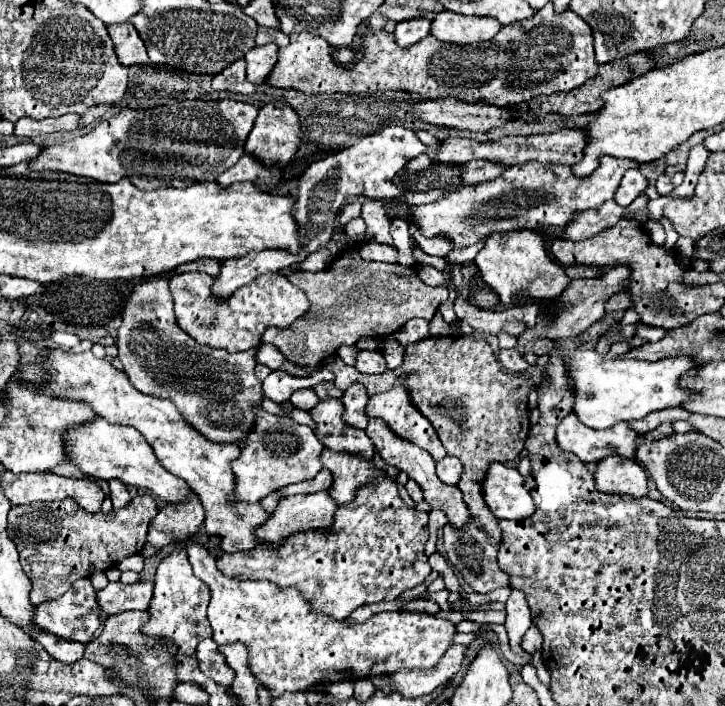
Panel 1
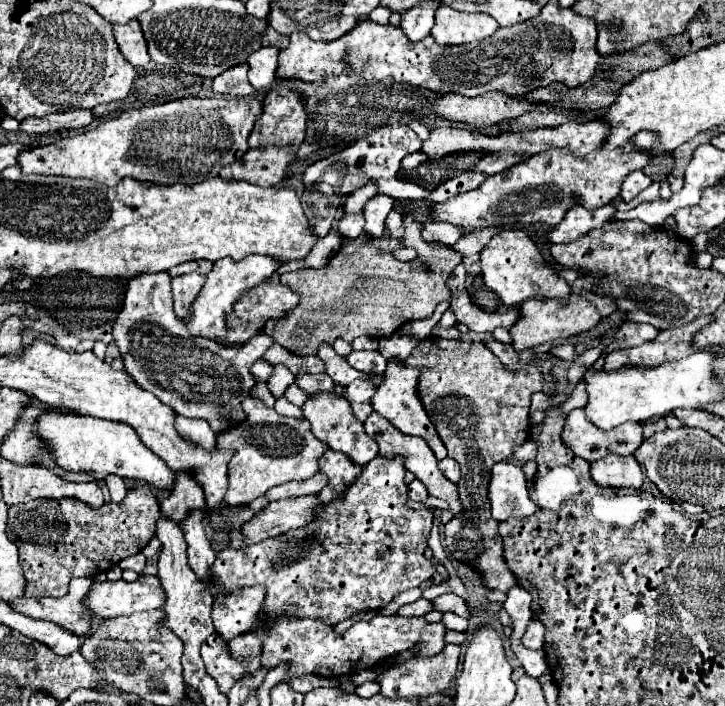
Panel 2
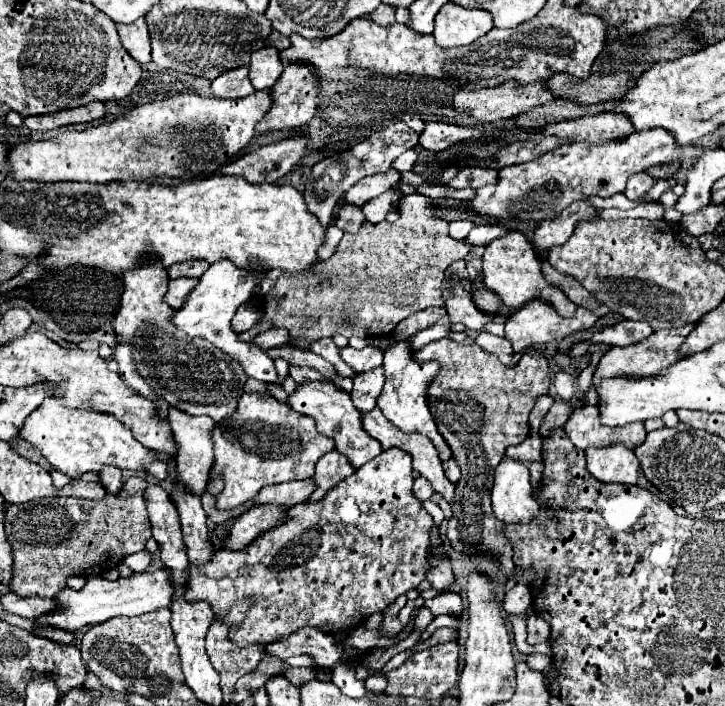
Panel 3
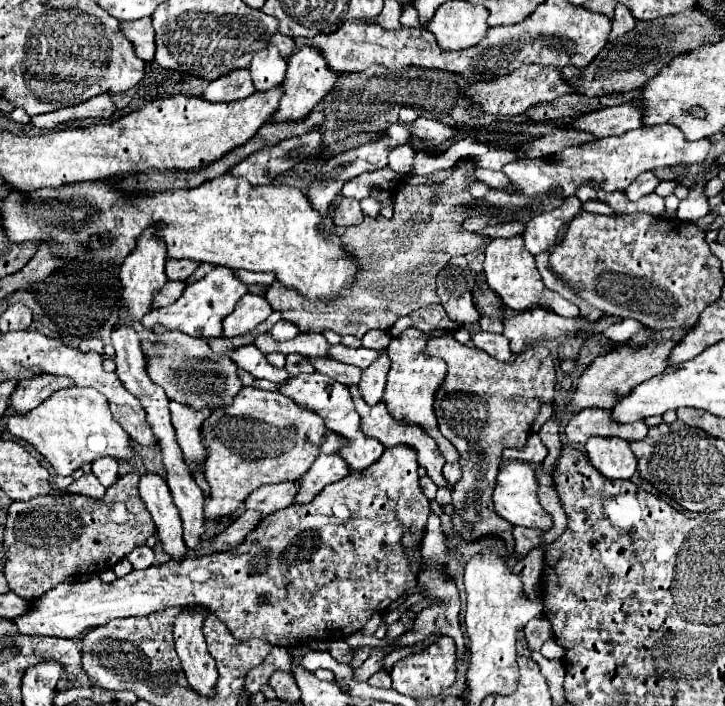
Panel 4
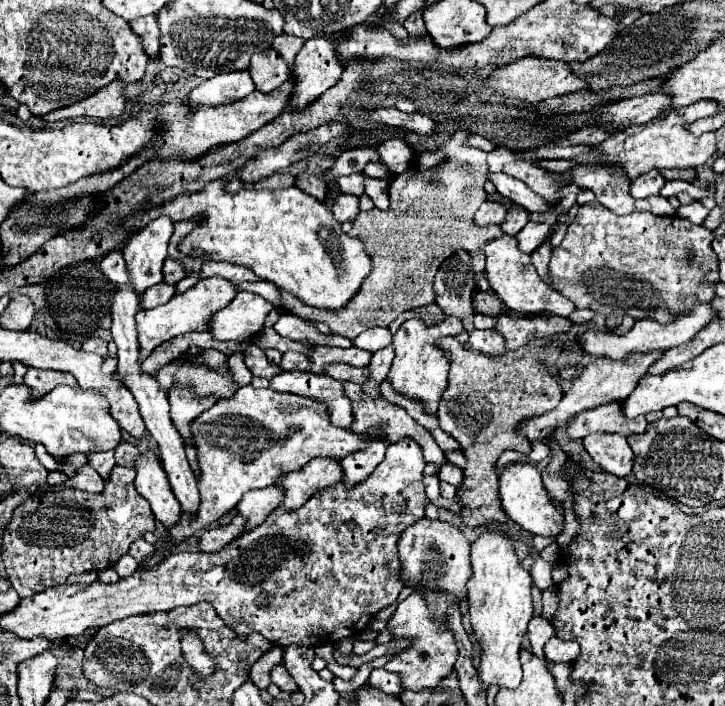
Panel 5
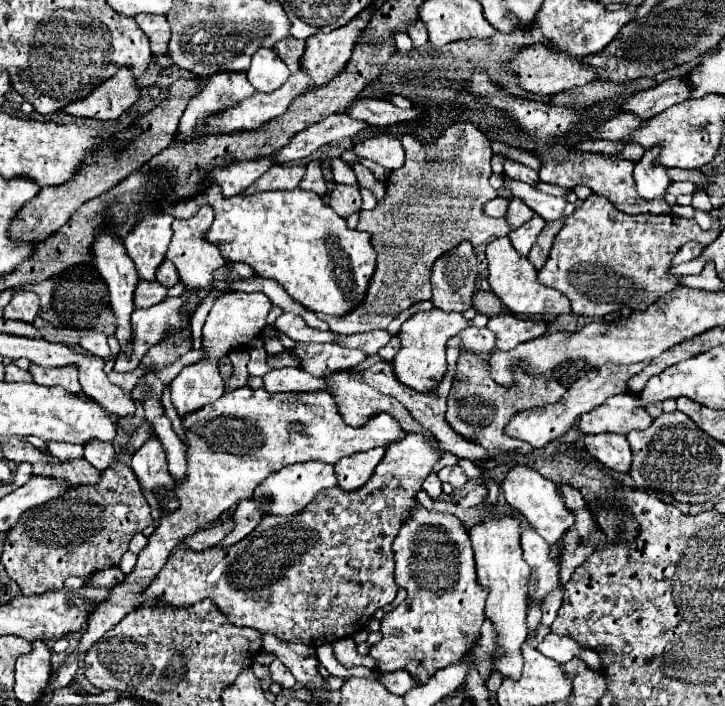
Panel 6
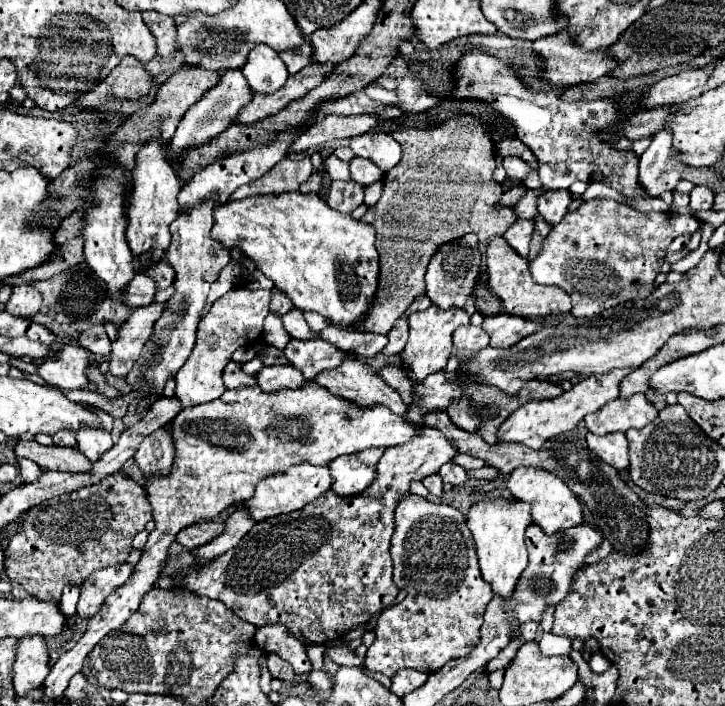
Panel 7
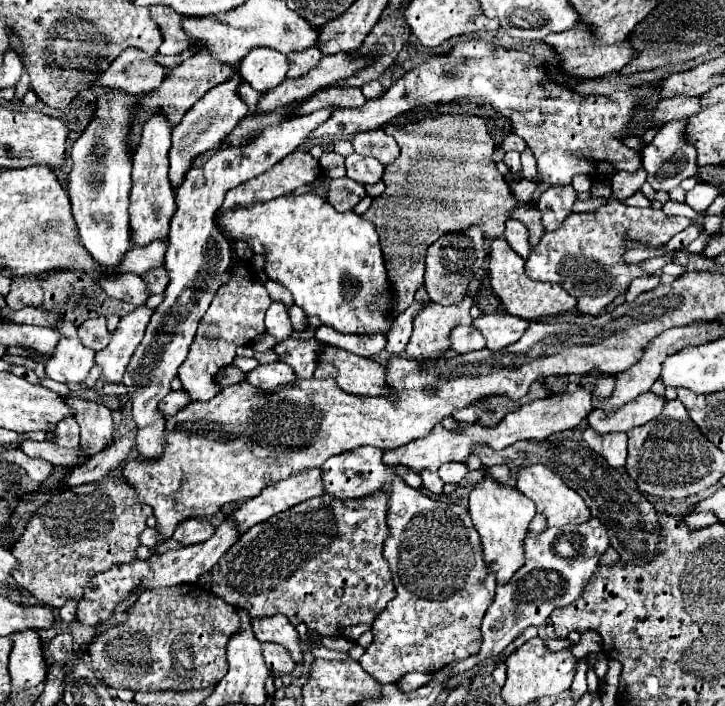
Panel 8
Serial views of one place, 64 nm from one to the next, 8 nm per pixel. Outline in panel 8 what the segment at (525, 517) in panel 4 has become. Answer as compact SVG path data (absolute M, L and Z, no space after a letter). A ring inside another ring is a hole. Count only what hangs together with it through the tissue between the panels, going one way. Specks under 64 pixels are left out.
M536 464L536 466L526 466L520 468L516 474L516 488L526 494L528 498L534 500L536 510L544 512L544 516L548 518L548 526L564 526L564 524L580 524L580 522L588 522L590 520L590 508L586 506L584 498L578 496L576 490L568 488L564 484L564 480L560 480L560 476L556 476L550 468L546 468L544 464Z

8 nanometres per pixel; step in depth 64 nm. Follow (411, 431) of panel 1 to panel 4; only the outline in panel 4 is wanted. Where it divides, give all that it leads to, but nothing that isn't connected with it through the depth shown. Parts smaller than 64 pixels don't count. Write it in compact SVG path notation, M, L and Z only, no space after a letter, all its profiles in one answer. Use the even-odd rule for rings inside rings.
M410 326L406 328L398 338L392 338L390 346L388 346L388 354L390 354L390 372L388 372L388 382L386 382L386 390L384 390L384 402L388 406L388 412L392 412L392 416L396 418L404 418L410 424L418 424L422 426L436 442L438 448L442 452L442 456L446 458L446 462L458 462L458 452L456 448L452 448L452 444L440 434L438 426L436 426L436 414L434 414L434 400L436 400L436 388L440 388L440 384L444 382L446 376L446 364L444 360L436 358L436 356L424 356L424 348L428 342L428 334Z

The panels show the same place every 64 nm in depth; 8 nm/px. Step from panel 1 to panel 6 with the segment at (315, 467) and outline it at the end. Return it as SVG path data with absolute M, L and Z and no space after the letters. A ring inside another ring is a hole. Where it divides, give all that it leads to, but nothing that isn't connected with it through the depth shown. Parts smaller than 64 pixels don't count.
M248 386L244 388L236 388L230 392L224 392L224 396L220 396L216 402L196 410L196 412L188 412L182 418L182 428L186 432L186 462L188 462L188 472L184 480L174 482L172 488L172 496L176 496L176 500L180 500L180 508L176 508L176 512L160 512L160 520L158 520L158 528L154 530L154 534L148 538L146 548L138 554L138 562L134 566L134 570L124 578L122 584L114 586L110 592L112 596L108 596L108 600L104 600L104 604L100 604L100 608L96 608L96 612L92 612L92 620L88 620L88 628L82 634L80 642L78 642L78 650L68 654L64 658L64 662L58 666L58 670L50 676L50 688L58 690L58 688L66 688L72 678L78 672L78 656L86 654L92 644L96 640L100 640L108 630L112 630L116 624L120 624L120 620L132 612L132 600L136 600L136 592L140 592L140 588L144 588L144 584L148 584L148 580L152 580L152 576L156 576L156 572L160 572L160 568L166 564L172 548L184 540L184 536L194 534L198 528L204 528L208 524L212 524L222 512L226 512L228 508L232 508L234 504L238 504L240 500L252 498L254 488L272 472L278 472L284 466L296 464L296 462L308 462L308 460L320 460L320 462L328 462L334 464L336 460L356 454L356 452L364 452L376 446L386 448L388 444L394 444L396 440L404 438L404 430L400 428L400 424L396 424L396 420L392 416L388 416L386 412L378 412L376 416L372 416L372 420L368 420L366 424L352 428L348 426L340 416L338 416L338 406L332 400L332 396L328 392L278 392L278 394L270 394L264 388L252 390Z

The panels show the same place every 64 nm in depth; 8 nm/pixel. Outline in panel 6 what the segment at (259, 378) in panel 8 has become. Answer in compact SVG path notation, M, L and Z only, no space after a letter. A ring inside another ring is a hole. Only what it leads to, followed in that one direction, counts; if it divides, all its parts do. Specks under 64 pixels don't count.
M274 368L268 376L262 376L268 392L306 392L306 390L328 390L324 378L314 378L300 368Z

